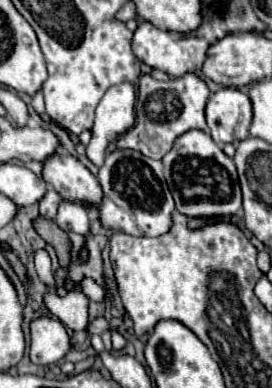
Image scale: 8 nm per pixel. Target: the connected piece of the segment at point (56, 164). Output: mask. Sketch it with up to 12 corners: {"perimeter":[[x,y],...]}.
{"perimeter":[[59,149],[43,163],[43,179],[69,199],[97,211],[97,177]]}

